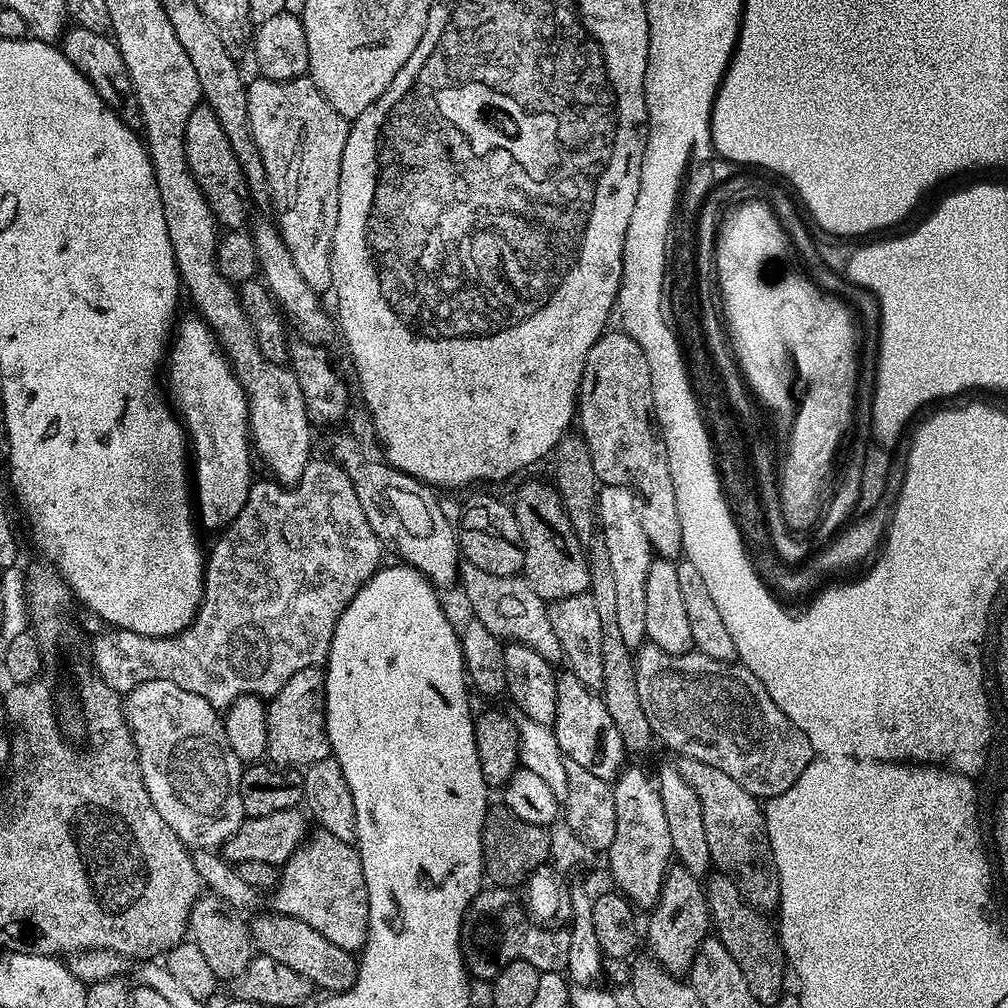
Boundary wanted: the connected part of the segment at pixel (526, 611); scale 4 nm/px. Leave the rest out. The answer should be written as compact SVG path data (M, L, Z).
M464 562L459 565L459 586L464 591L471 615L482 622L490 634L499 636L504 642L530 646L554 666L564 660L562 642L558 642L558 634L554 634L554 626L550 626L548 604L534 594L523 575L486 574L486 570L478 570L478 566Z

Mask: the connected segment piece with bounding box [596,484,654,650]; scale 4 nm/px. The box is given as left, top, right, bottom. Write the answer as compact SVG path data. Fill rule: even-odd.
M603 485L597 491L598 530L605 536L610 552L611 570L615 575L616 613L619 630L626 646L639 649L646 640L646 573L650 571L654 553L650 538L642 530L636 496L622 486Z

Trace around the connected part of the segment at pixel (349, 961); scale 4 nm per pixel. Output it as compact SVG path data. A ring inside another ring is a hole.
M271 910L265 912L265 916L250 920L253 945L263 955L274 958L274 962L283 962L285 966L290 966L290 970L298 970L298 974L308 976L312 985L319 991L321 988L321 993L345 992L354 986L360 965L353 953L342 950L342 946L334 946L330 938L322 938L314 926L306 926L306 922L298 918L282 916Z

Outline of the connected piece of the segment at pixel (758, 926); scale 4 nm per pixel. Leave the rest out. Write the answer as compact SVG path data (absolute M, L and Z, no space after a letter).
M712 874L707 877L706 891L708 893L708 909L712 915L712 928L714 929L715 939L722 942L722 946L726 946L726 950L730 950L730 958L734 958L734 962L738 962L738 970L742 970L742 978L746 978L746 986L750 986L750 994L754 994L754 998L758 998L758 1002L762 1006L776 1006L780 997L786 992L784 987L784 968L786 972L786 961L784 958L784 947L780 944L780 937L777 929L768 925L768 920L763 911L757 910L744 899L740 893L740 887L732 881L731 876L723 874Z

